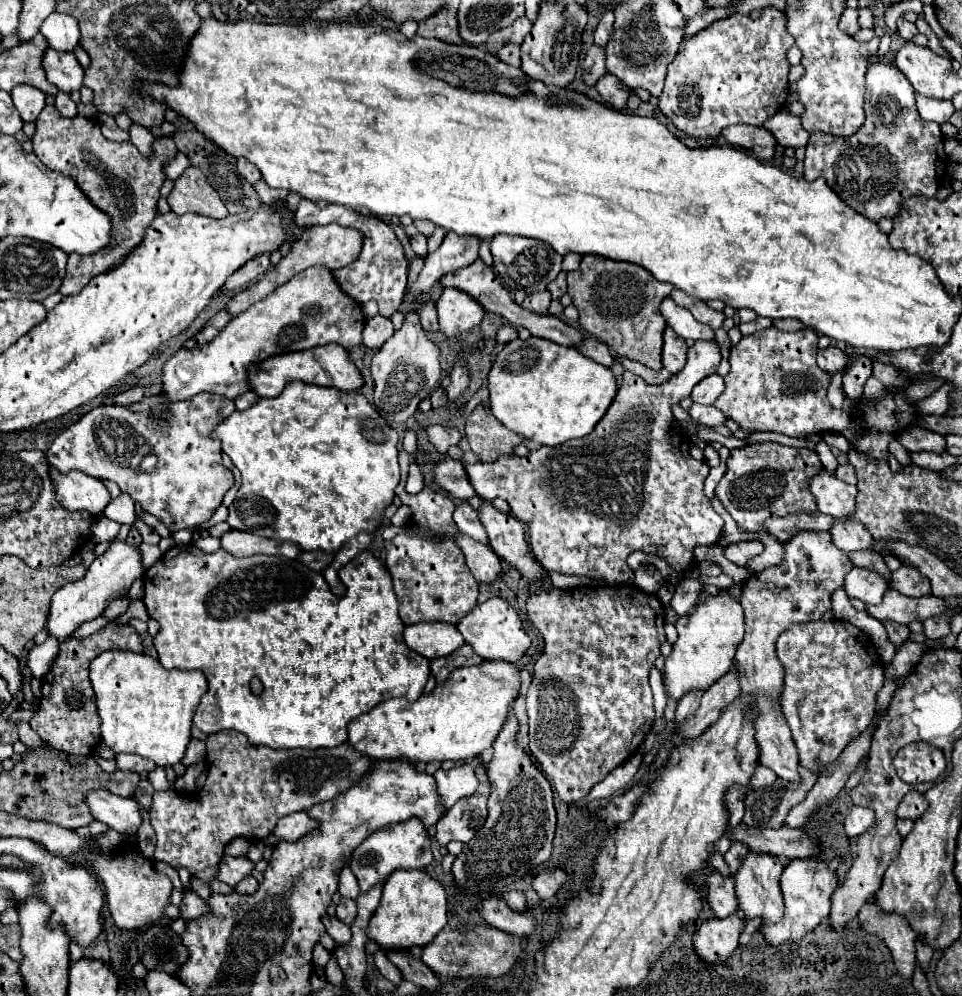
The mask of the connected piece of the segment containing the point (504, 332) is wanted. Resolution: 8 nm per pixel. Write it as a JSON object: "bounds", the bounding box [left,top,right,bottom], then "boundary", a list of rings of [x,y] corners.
{"bounds":[496,324,518,344],"boundary":[[[504,324],[500,330],[498,330],[498,334],[496,334],[496,342],[498,344],[508,344],[508,342],[512,342],[514,338],[518,338],[518,332],[516,332],[516,328],[514,326],[510,326],[510,324]]]}

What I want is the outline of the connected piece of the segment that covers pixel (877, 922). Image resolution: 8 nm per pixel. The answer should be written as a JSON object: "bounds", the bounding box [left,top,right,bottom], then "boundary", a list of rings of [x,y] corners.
{"bounds":[858,900,916,980],"boundary":[[[868,900],[858,914],[862,928],[880,936],[886,946],[890,948],[894,956],[894,964],[898,972],[910,980],[914,972],[914,962],[916,962],[916,932],[908,926],[906,918],[900,918],[898,914],[882,910],[874,900]]]}

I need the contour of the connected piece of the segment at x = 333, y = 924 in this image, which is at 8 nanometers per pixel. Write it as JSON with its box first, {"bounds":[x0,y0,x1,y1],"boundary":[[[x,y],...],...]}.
{"bounds":[322,916,350,944],"boundary":[[[324,916],[322,918],[322,922],[324,922],[324,926],[326,926],[326,932],[334,938],[334,942],[336,944],[346,944],[346,942],[350,942],[350,926],[348,924],[344,924],[344,922],[340,922],[336,916]]]}

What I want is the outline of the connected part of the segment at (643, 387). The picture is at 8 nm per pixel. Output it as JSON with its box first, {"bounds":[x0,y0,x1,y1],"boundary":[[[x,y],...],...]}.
{"bounds":[464,340,724,584],"boundary":[[[696,340],[688,350],[684,370],[660,386],[648,386],[640,376],[624,370],[622,384],[594,432],[584,438],[568,440],[560,446],[542,446],[528,456],[500,456],[494,464],[464,462],[468,480],[478,496],[488,500],[498,496],[510,504],[510,512],[528,526],[532,550],[548,570],[556,570],[560,574],[598,576],[608,584],[626,584],[634,578],[626,558],[630,552],[642,550],[648,554],[662,554],[674,570],[684,572],[686,566],[692,564],[694,546],[718,542],[724,520],[714,512],[704,494],[704,480],[710,468],[690,456],[690,440],[680,436],[682,432],[674,424],[672,404],[690,396],[692,388],[702,378],[716,372],[720,360],[722,356],[716,342]]]}

